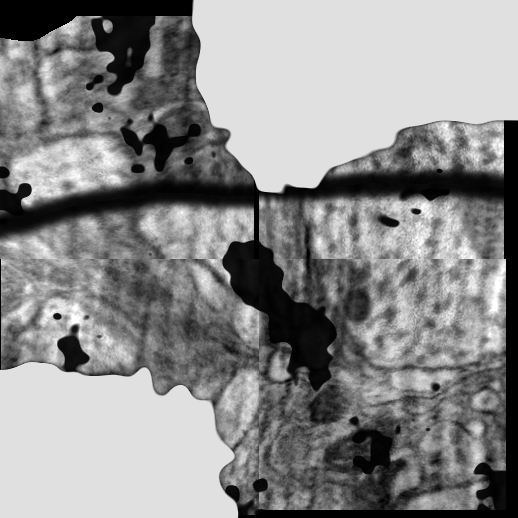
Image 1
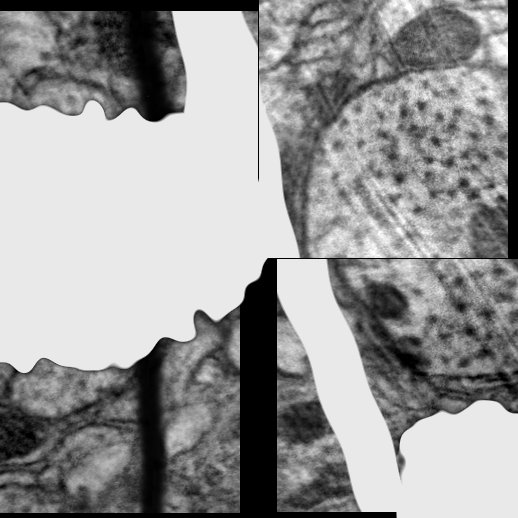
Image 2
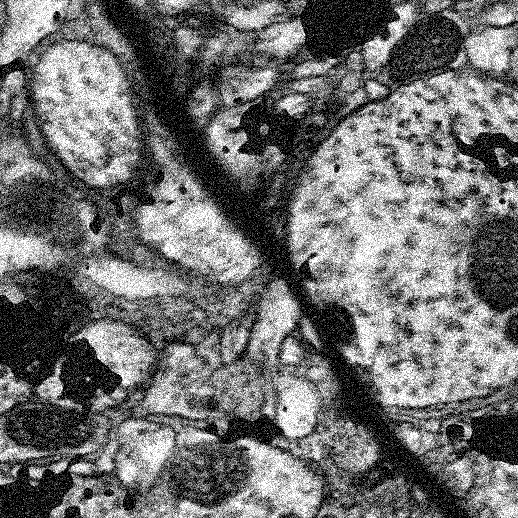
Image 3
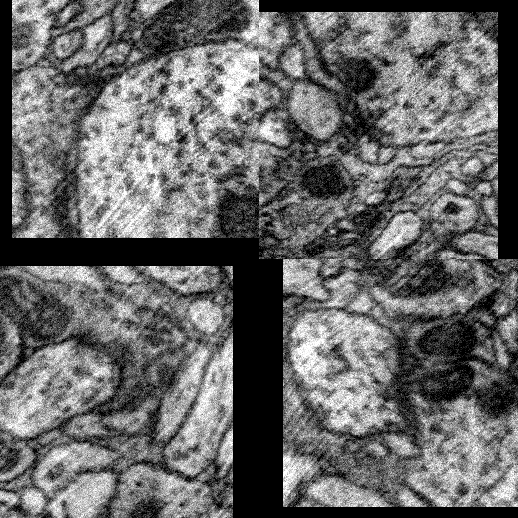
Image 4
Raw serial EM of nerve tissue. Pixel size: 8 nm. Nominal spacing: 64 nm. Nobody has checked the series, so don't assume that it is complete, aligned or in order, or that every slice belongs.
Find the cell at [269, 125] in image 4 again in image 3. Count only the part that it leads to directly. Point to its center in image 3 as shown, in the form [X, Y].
[292, 351]

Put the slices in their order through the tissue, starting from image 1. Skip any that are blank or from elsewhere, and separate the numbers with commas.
1, 4, 2, 3

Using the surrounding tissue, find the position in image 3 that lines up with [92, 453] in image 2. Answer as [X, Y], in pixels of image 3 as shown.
[139, 447]

